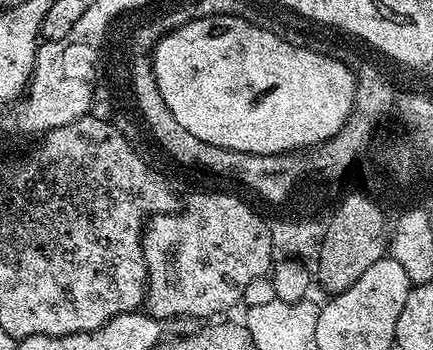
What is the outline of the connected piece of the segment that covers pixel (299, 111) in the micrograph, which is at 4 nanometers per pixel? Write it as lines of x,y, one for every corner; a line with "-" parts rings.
241,16
187,22
158,41
151,59
159,94
183,130
211,146
256,156
295,152
332,141
348,122
353,99
359,96
357,77
346,61
292,45

